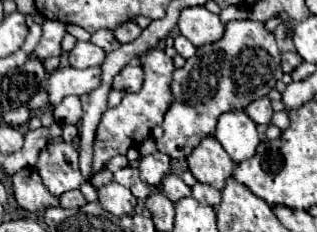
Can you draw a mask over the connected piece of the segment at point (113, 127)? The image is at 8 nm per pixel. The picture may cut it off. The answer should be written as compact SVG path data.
M153 48L143 60L143 68L145 68L143 88L135 94L125 94L121 104L115 108L107 108L99 122L99 128L95 134L93 174L101 172L113 156L127 154L131 146L139 146L145 138L149 138L151 130L163 122L165 110L169 110L169 102L173 102L173 94L169 90L169 82L173 80L173 70L175 70L173 60L163 50Z

